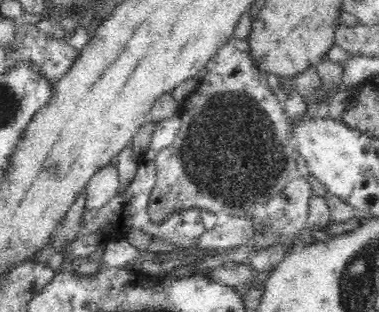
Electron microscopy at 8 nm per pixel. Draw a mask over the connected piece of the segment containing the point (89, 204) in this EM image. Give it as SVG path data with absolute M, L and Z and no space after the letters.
M114 164L102 167L86 187L85 208L97 210L113 201L121 193L119 172Z

